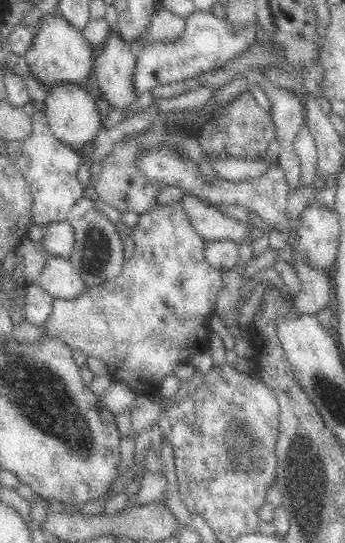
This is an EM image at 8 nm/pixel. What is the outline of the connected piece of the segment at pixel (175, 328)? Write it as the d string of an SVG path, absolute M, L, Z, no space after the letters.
M171 202L169 205L163 207L155 207L153 210L141 214L131 231L131 236L135 244L135 252L133 253L133 257L124 263L120 274L111 280L104 281L102 284L88 288L81 297L69 301L53 298L51 301L51 311L47 315L47 322L41 329L44 334L43 336L55 338L69 346L72 350L79 349L79 351L85 353L87 358L98 357L107 364L108 373L112 380L126 383L131 388L131 391L136 393L137 397L149 397L158 393L162 380L168 375L173 374L173 367L179 361L189 364L195 355L201 355L208 351L209 338L207 336L208 331L211 331L208 318L211 316L209 313L215 308L217 293L223 287L223 281L221 280L222 271L211 268L209 263L207 263L204 252L206 241L195 232L195 229L191 226L191 222L187 220L185 212L181 210L181 206L177 202Z

